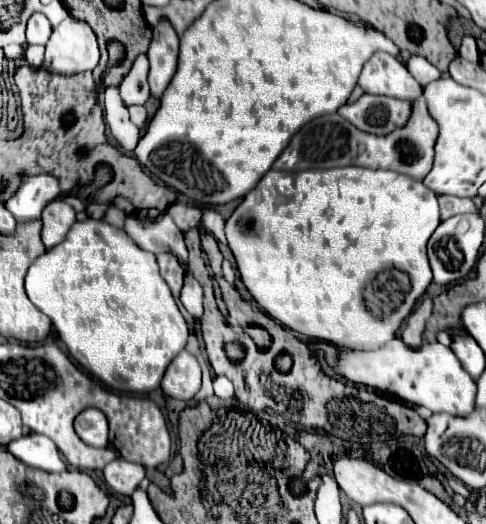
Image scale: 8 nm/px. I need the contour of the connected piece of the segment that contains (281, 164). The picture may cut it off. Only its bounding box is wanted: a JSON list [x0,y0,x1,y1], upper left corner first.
[272,97,438,179]

